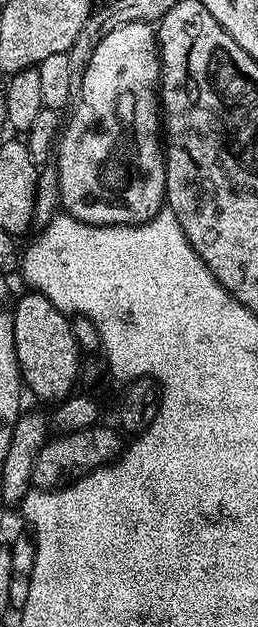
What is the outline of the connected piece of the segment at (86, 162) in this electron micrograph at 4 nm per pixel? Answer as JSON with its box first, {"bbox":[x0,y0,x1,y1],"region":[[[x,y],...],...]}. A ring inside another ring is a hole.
{"bbox":[57,22,167,224],"region":[[[129,22],[105,34],[93,52],[81,96],[70,112],[71,121],[66,121],[57,141],[60,205],[86,224],[149,222],[164,207],[167,194],[165,148],[161,143],[161,53],[156,29],[150,23]]]}

